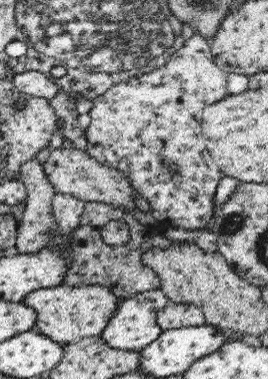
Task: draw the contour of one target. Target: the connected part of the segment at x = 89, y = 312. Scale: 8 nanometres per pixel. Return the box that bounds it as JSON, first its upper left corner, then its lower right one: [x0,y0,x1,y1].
[20,285,121,345]

